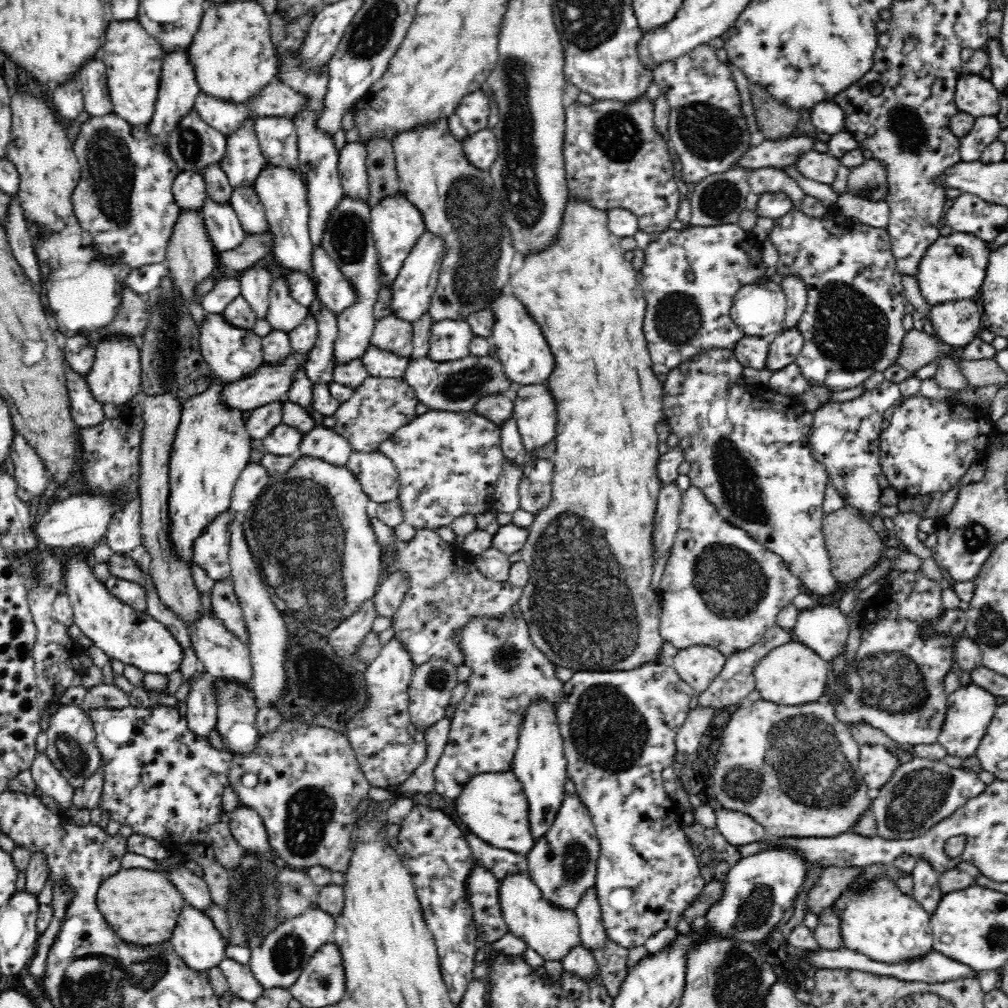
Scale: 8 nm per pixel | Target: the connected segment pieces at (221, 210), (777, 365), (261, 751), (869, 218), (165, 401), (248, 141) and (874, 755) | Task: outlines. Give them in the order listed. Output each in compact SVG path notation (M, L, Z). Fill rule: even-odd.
M210 199L205 200L201 218L205 223L206 234L218 252L238 248L247 237L231 206L215 204Z
M798 328L784 331L769 344L765 368L773 373L782 370L790 363L794 363L802 350L803 344L804 339Z
M304 718L304 721L289 721L287 719L284 720L274 732L263 735L253 751L254 752L250 752L250 754L244 754L244 756L242 754L233 756L228 772L228 782L232 791L236 793L239 804L256 811L256 813L260 815L260 818L266 827L271 848L278 855L280 863L294 869L307 869L312 868L312 866L323 866L324 868L330 869L332 872L343 872L345 874L351 861L353 848L355 847L353 834L358 826L359 804L366 798L368 789L370 788L370 783L368 783L368 780L366 780L366 777L362 774L362 770L359 769L359 763L357 762L354 749L348 742L347 736L340 733L340 731L316 725L310 721L309 718ZM248 773L256 774L256 776L258 776L258 783L253 788L249 788L242 784L242 776Z
M840 193L836 207L840 213L848 216L861 224L885 228L889 224L890 208L885 200L866 200L850 193Z
M171 390L154 396L138 392L130 400L130 408L133 415L140 417L144 422L144 431L140 434L140 470L138 470L140 471L138 490L141 504L139 527L142 544L151 556L149 574L160 601L174 612L174 615L189 629L190 625L202 620L201 596L192 580L191 566L176 557L176 551L172 551L172 543L168 539L168 530L170 530L170 519L168 519L169 460L176 432L180 426L183 403Z
M246 119L236 132L227 136L226 156L220 164L230 187L253 188L256 178L267 166L254 132L254 119Z
M860 744L859 768L868 788L882 788L900 765L885 746L879 744Z

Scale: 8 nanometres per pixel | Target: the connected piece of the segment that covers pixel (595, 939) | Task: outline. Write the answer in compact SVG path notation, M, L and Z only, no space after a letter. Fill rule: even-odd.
M592 885L574 910L579 924L580 945L590 952L603 949L608 940L597 899L596 887Z

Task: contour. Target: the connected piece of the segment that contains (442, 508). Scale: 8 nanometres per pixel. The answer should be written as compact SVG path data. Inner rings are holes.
M429 410L392 433L376 451L394 463L400 483L398 500L402 507L403 520L416 529L428 528L435 531L450 527L455 518L467 514L482 514L494 509L493 494L505 463L501 449L501 430L490 420L479 416L475 410L467 413Z

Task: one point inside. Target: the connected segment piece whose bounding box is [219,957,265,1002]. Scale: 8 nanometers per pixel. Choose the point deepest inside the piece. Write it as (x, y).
(241, 980)

